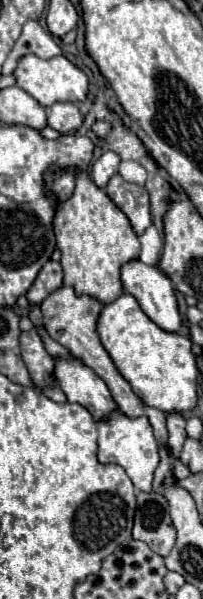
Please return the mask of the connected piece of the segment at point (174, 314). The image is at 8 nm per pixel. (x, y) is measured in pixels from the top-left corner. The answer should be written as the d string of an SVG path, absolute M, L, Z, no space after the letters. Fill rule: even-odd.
M131 259L121 267L125 293L133 295L141 309L165 331L179 331L181 315L171 279L157 265Z

